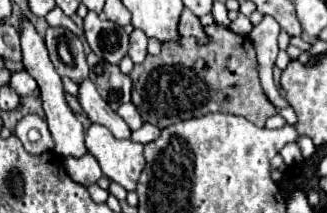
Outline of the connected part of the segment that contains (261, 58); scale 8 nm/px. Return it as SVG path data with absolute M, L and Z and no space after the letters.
M263 16L261 24L257 24L253 28L253 32L249 34L255 50L257 50L257 62L259 62L259 76L261 76L261 86L263 92L267 94L267 98L271 100L273 106L277 108L287 108L287 100L279 94L279 88L273 82L273 66L275 66L275 58L279 54L277 48L277 36L281 32L281 26L277 24L277 20L273 16Z

